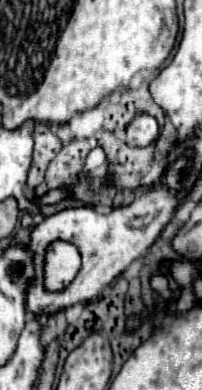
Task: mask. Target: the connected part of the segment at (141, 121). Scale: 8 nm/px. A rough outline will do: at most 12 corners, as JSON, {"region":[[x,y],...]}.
{"region":[[139,115],[127,125],[125,143],[147,147],[157,139],[157,119]]}

